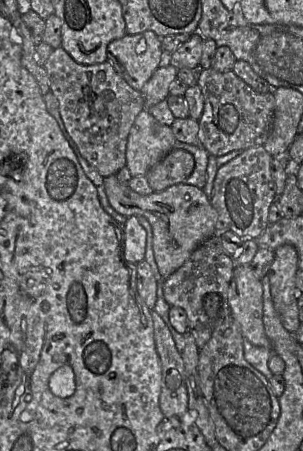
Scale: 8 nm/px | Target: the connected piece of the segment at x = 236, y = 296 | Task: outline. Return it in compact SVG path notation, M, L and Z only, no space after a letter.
M250 264L235 266L228 290L228 300L231 315L236 320L244 339L253 345L271 348L271 342L266 335L263 323L263 286Z

